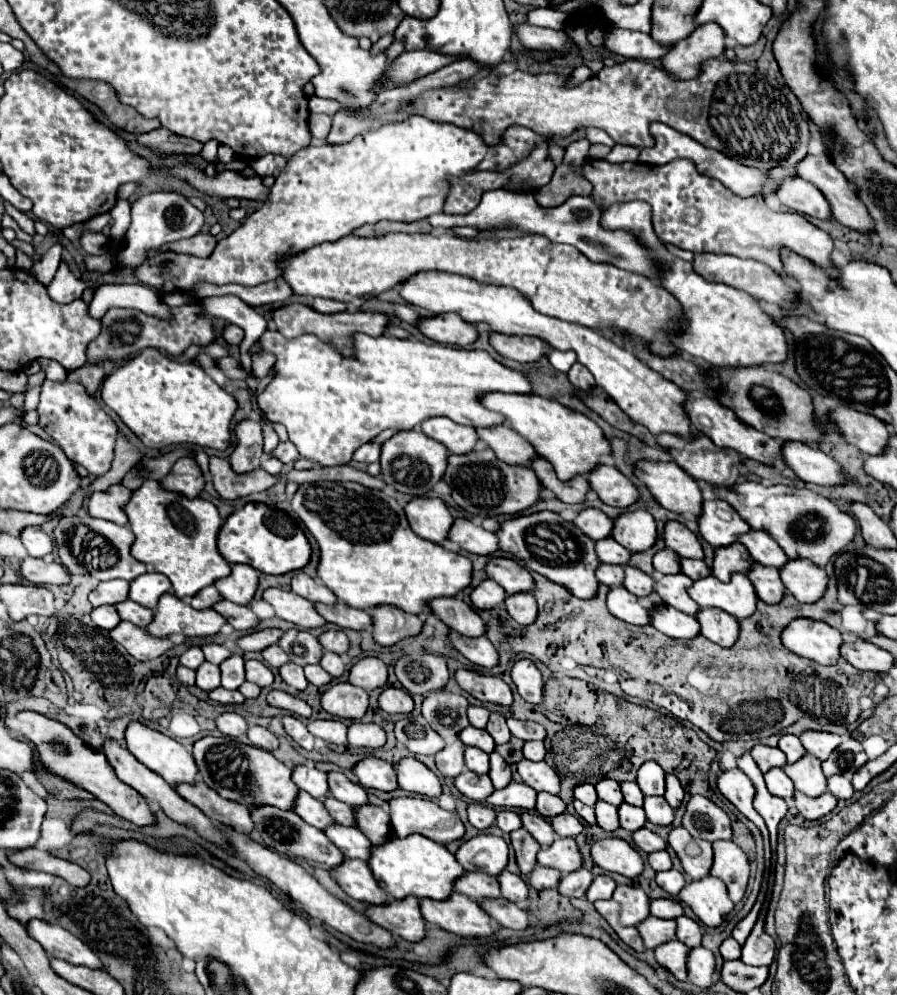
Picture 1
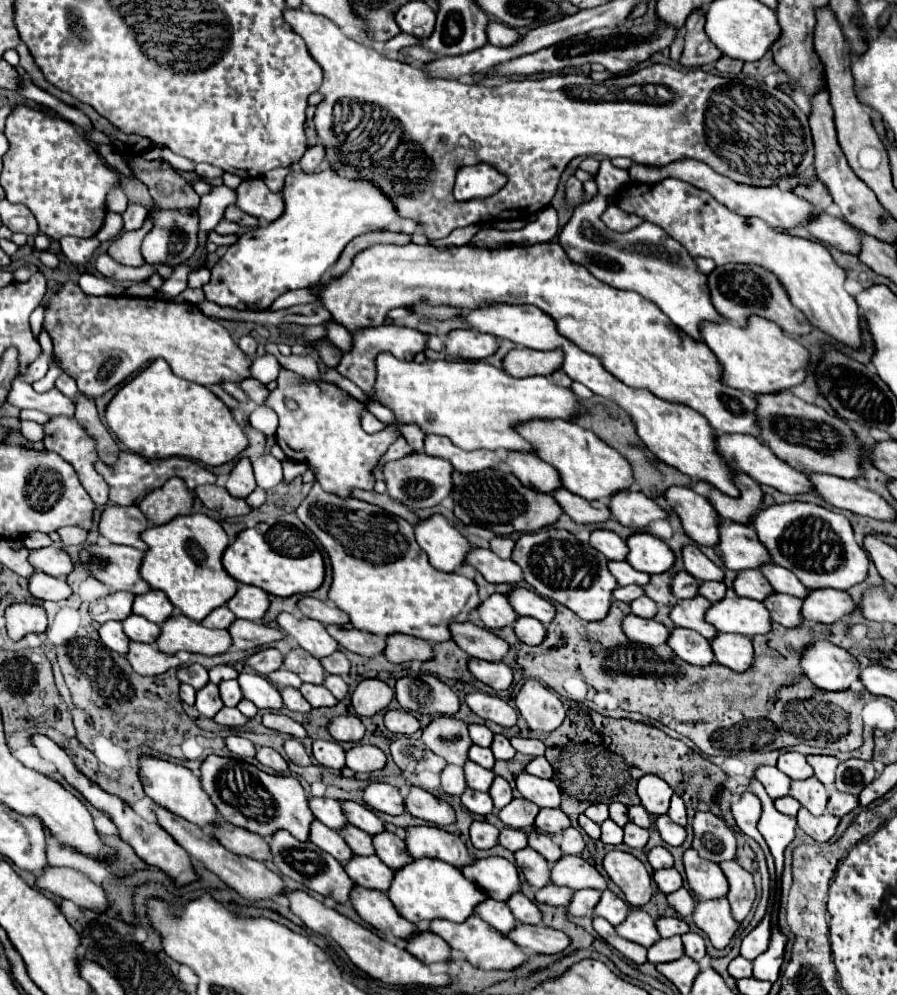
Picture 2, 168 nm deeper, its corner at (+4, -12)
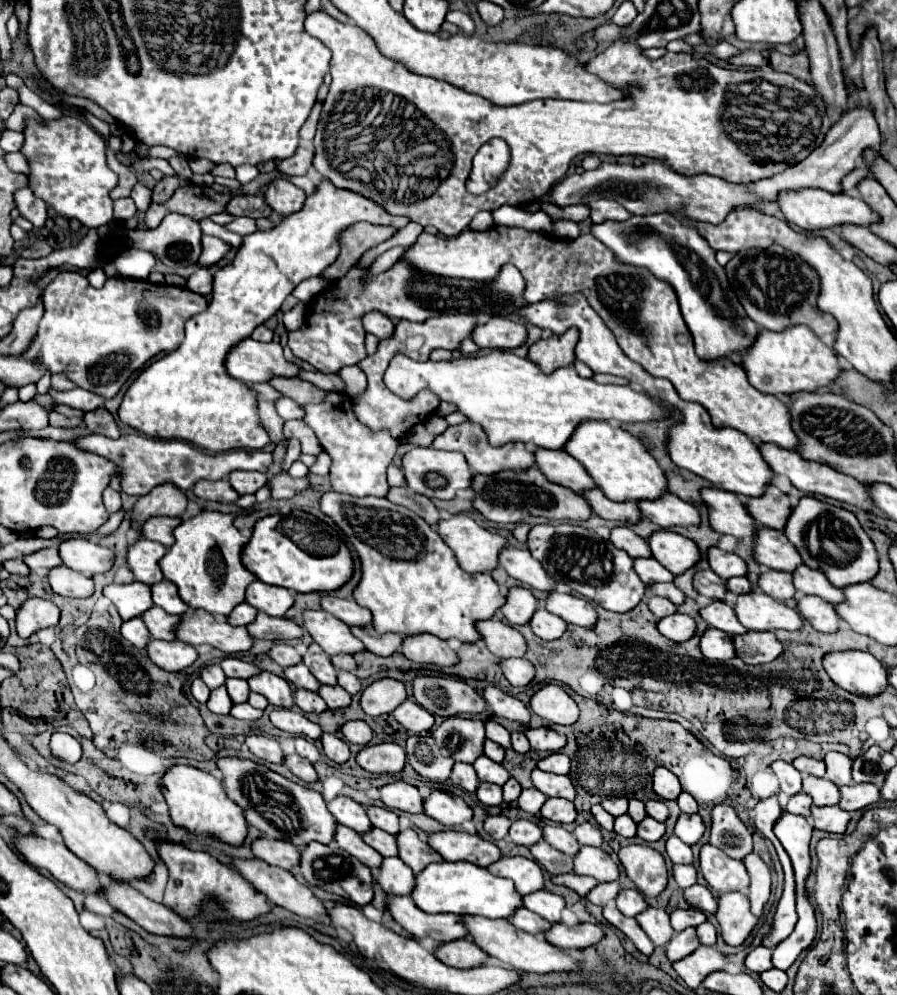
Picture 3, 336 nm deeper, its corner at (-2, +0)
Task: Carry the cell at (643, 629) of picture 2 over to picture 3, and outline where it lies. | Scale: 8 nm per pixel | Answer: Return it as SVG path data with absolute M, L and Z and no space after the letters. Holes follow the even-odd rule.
M675 612L671 616L657 620L657 630L673 642L685 642L695 634L695 620L691 620L685 614Z

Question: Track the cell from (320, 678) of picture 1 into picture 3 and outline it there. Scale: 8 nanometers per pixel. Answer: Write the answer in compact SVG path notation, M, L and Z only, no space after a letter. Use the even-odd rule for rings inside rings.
M321 684L317 694L319 694L319 696L327 702L327 706L333 708L333 710L335 710L335 708L345 708L345 706L351 704L351 694L345 692L345 690L341 690L341 686L325 686L325 684Z

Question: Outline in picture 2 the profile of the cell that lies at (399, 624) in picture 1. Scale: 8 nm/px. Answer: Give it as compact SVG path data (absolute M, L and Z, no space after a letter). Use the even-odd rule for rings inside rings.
M395 634L395 636L387 638L387 648L385 648L383 654L393 664L411 662L411 660L427 662L427 660L431 660L435 656L431 642L421 640L421 638L403 636L403 634Z

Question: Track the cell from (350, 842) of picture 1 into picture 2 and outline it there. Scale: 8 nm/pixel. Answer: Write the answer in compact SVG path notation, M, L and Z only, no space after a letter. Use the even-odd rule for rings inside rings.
M355 856L349 864L345 864L345 870L359 886L381 892L387 892L387 886L391 884L391 874L395 874L377 856Z

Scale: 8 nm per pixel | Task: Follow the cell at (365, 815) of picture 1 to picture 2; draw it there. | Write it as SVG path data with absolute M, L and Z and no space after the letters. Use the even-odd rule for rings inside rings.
M381 832L377 836L373 836L373 844L375 844L375 854L391 868L391 870L399 870L399 866L405 866L407 862L411 862L413 858L407 854L407 846L405 842L393 834L393 832Z

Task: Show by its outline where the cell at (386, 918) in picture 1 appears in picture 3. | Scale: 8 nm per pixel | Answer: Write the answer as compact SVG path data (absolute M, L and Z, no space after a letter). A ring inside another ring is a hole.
M459 938L459 940L451 940L451 942L443 942L437 946L435 956L453 968L473 968L483 964L485 960L485 952L473 944L469 938Z

